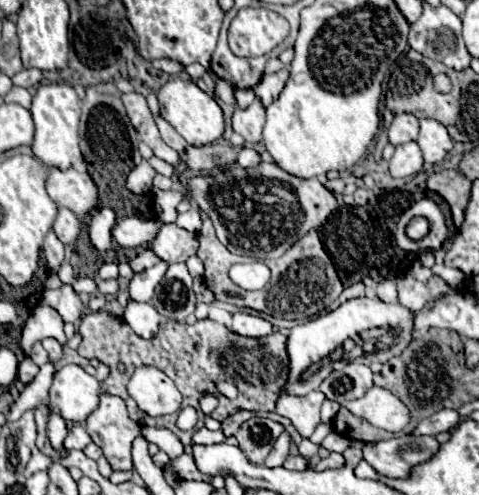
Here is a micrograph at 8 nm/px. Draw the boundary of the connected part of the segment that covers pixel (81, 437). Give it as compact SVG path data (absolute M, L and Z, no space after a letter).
M75 425L69 429L69 435L65 437L65 449L85 449L85 445L91 443L91 437L87 435L83 425Z

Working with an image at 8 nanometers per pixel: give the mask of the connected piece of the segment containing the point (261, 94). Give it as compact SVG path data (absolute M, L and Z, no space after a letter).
M281 69L281 71L273 73L273 75L263 75L263 79L259 81L259 85L253 91L261 99L261 103L267 107L269 103L273 103L279 97L279 93L283 91L287 79L289 79L287 69Z

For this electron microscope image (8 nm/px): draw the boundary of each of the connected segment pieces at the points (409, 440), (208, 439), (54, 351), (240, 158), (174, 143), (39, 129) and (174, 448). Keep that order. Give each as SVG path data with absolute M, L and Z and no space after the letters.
M403 435L393 437L389 441L367 443L363 447L363 459L381 475L387 477L403 477L409 467L415 463L423 463L439 449L435 437L415 437Z
M201 427L199 431L193 433L193 443L199 445L213 445L213 443L223 443L225 435L223 431L209 431L207 427Z
M45 339L42 341L42 345L47 349L51 363L59 363L63 359L63 347L55 339Z
M243 147L243 149L239 151L239 155L237 155L237 163L239 163L241 167L255 167L259 161L261 161L261 159L259 159L259 153L257 153L255 149Z
M155 115L155 123L157 123L157 129L159 129L163 141L165 141L169 147L173 147L177 153L183 153L185 147L187 147L185 139L183 139L183 137L181 137L161 115Z
M41 83L33 95L31 115L35 121L35 141L33 141L33 155L41 159L49 167L69 169L73 159L81 153L79 149L79 115L81 103L75 89L67 83Z
M143 427L141 435L149 443L155 443L171 459L175 459L175 457L179 457L183 453L183 443L179 441L179 437L171 429L165 429L165 427Z

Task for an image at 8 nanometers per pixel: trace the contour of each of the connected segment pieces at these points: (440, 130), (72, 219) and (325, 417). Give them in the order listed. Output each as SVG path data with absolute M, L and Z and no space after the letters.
M421 119L421 129L417 137L417 145L423 151L425 163L439 163L453 147L447 129L433 119Z
M59 207L57 219L53 223L53 231L59 237L61 243L65 245L73 245L77 241L77 235L81 231L81 221L77 219L77 215L73 211L69 211L67 207Z
M325 401L325 405L321 407L321 421L323 421L323 423L333 423L337 411L339 411L339 403Z

